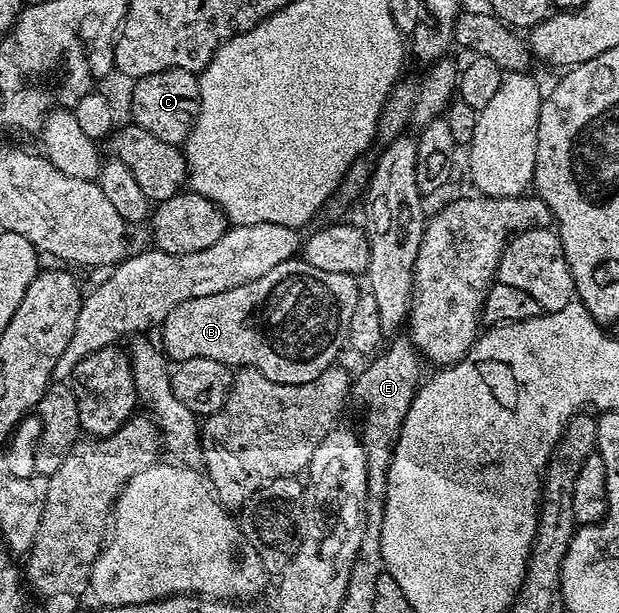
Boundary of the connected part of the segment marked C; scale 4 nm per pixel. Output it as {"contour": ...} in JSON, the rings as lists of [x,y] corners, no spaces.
{"contour":[[[170,68],[157,74],[142,76],[134,81],[131,92],[131,116],[149,134],[161,138],[161,142],[182,145],[191,132],[191,125],[199,113],[199,77],[189,70]]]}

